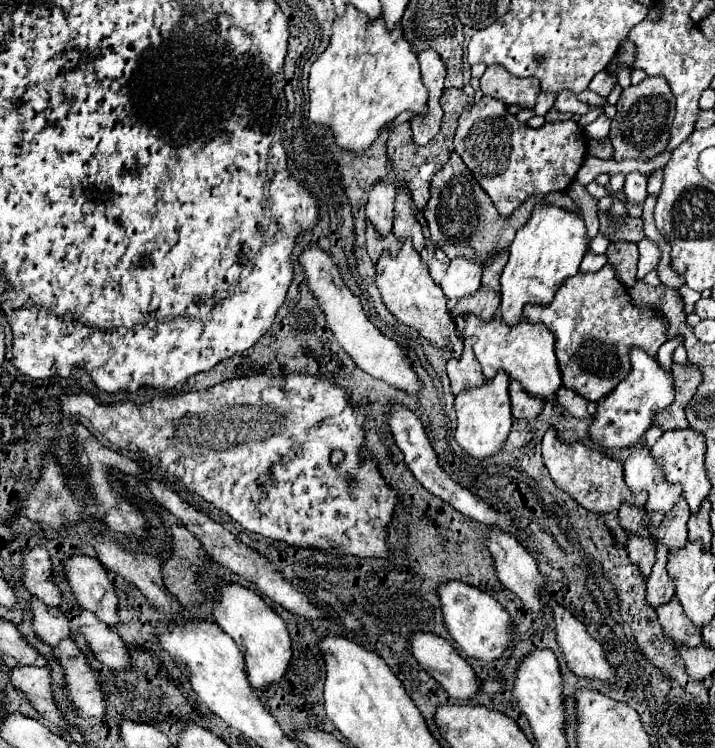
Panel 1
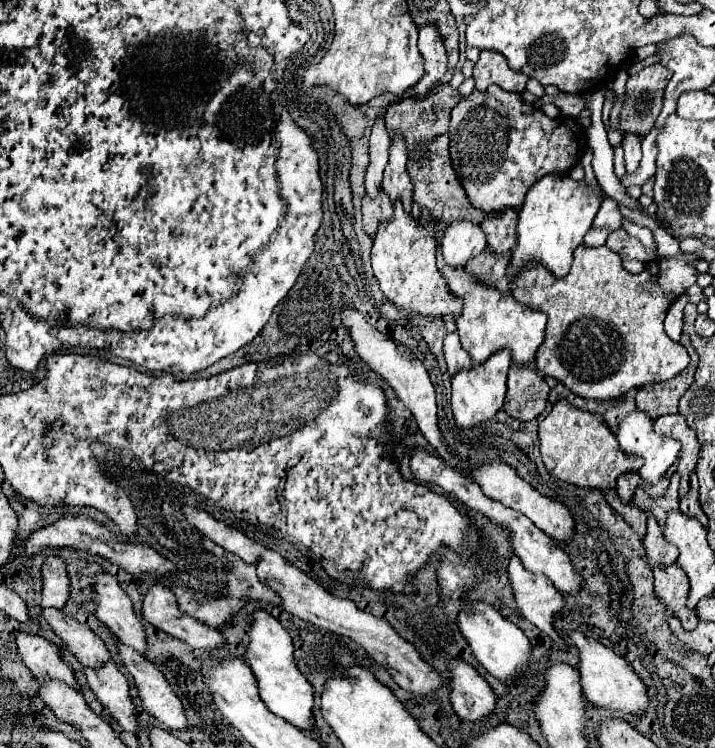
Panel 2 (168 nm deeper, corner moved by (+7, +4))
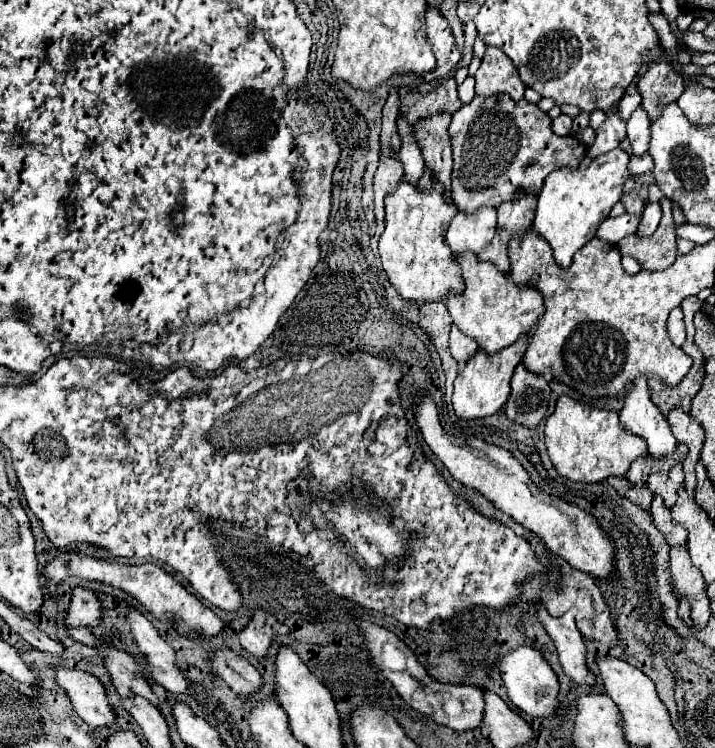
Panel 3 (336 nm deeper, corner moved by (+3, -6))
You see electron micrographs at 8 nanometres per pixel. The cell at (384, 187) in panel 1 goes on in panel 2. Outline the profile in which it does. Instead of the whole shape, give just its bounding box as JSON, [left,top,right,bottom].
[365,117,391,199]

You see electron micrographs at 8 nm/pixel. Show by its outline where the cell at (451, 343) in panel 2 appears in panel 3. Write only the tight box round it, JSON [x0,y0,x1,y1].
[449,325,477,363]

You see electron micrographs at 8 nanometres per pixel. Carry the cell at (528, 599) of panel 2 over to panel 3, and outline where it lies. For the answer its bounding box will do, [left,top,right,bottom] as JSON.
[537,605,595,685]

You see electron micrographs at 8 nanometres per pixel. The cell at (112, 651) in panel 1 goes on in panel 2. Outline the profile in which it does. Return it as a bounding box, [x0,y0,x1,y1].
[105,627,189,729]

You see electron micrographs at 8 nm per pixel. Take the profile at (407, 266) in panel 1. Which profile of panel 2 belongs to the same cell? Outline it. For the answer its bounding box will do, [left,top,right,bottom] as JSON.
[371,201,463,317]

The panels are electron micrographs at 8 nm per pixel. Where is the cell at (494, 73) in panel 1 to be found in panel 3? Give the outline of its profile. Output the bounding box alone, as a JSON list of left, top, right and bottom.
[475,47,525,101]

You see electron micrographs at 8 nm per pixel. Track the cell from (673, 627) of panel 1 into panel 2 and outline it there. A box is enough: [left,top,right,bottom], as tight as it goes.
[653,565,697,631]

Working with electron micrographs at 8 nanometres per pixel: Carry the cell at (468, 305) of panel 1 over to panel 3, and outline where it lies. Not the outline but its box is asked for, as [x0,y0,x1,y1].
[479,229,509,273]

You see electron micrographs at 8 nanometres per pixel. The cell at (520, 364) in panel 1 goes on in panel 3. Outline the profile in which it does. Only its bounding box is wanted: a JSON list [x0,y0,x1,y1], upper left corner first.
[447,251,543,353]

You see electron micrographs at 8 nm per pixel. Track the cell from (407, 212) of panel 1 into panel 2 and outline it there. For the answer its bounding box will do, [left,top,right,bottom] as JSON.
[383,137,413,213]

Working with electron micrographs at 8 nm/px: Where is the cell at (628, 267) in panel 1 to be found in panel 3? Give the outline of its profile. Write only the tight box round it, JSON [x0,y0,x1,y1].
[617,199,677,271]

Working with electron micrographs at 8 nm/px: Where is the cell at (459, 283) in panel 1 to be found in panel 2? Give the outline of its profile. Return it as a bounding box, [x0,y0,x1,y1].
[441,221,485,269]

